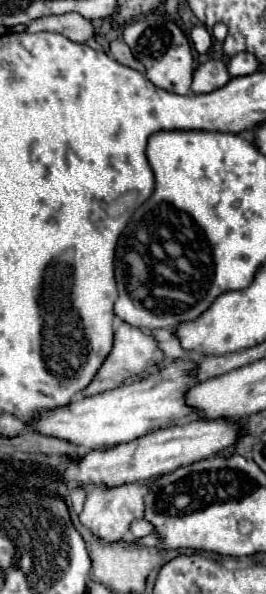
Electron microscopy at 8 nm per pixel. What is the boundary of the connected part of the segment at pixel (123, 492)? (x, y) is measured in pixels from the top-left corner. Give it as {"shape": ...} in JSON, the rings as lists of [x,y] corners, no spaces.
{"shape":[[[127,483],[119,487],[107,487],[107,485],[95,485],[87,493],[87,505],[83,507],[79,519],[85,527],[89,527],[99,539],[103,541],[119,541],[125,535],[129,535],[129,525],[135,519],[143,519],[145,511],[145,493],[149,493],[147,483]]]}

